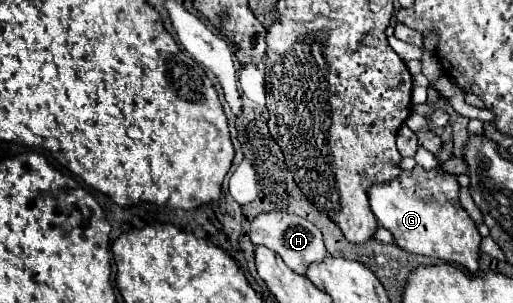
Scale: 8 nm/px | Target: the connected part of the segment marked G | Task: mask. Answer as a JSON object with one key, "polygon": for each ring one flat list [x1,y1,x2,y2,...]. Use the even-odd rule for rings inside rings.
{"polygon":[[416,167,412,171,404,171,394,181,370,187,368,197,372,213,376,215,378,223,382,223,382,227,392,231,398,247,408,253,460,265,466,267,470,273,476,273,482,235,478,233,478,227,470,219,466,209,460,205,458,193,460,185,456,175]]}

